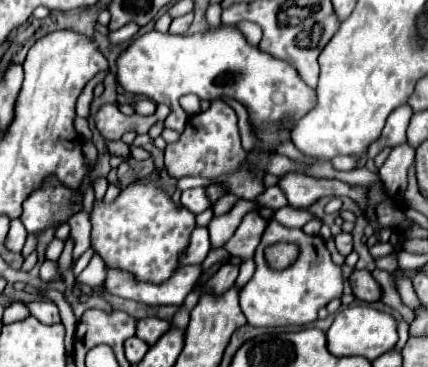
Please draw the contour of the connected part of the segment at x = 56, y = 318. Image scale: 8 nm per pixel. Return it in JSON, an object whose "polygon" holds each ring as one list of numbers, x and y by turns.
{"polygon":[[34,301,34,303,28,303,28,309,30,309,30,313,32,313,38,321,42,321,44,325,62,323,58,307,56,307,54,303,50,303,50,301]]}

